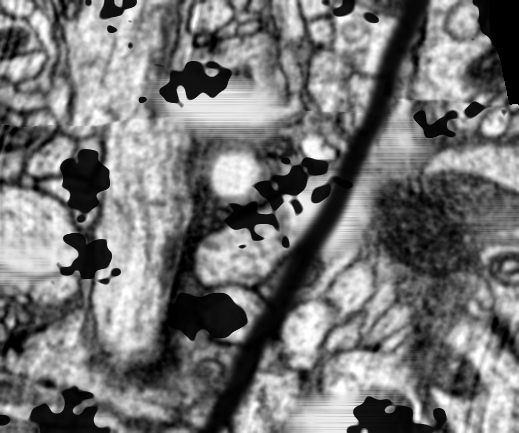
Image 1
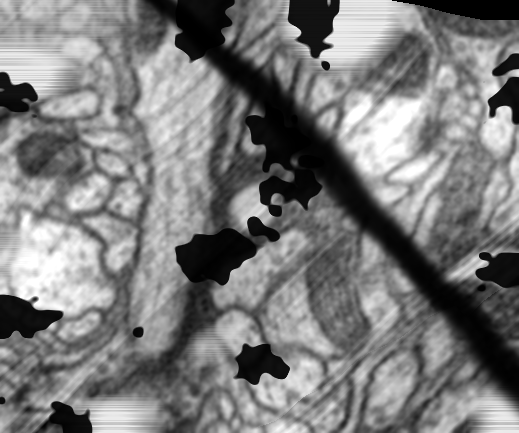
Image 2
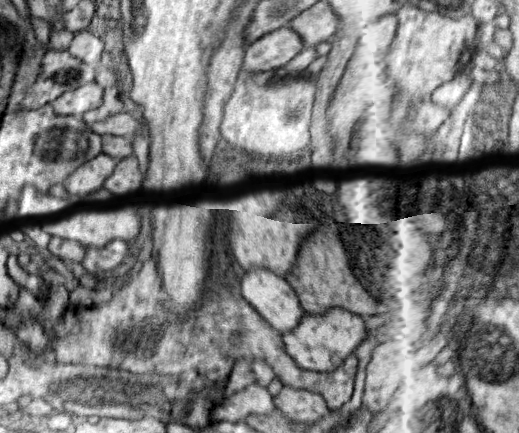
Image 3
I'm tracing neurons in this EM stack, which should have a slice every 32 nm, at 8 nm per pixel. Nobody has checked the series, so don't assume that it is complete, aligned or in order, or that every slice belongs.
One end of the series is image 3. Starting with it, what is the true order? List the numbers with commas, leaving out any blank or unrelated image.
3, 2, 1

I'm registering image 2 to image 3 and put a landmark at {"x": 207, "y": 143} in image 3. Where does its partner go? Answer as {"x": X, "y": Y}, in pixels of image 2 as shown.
{"x": 221, "y": 165}

